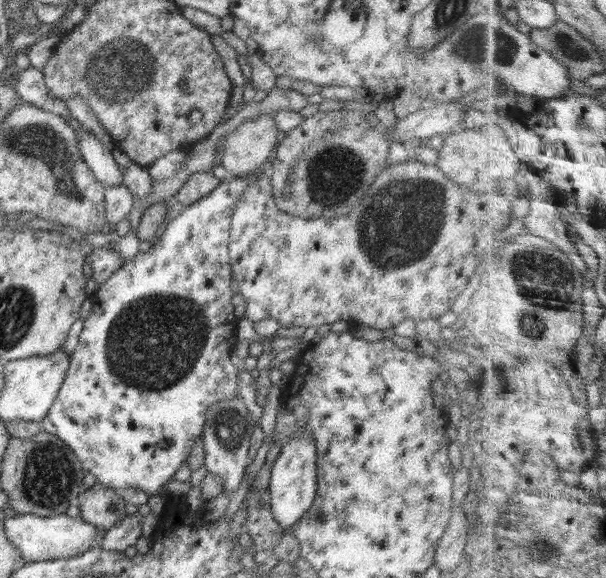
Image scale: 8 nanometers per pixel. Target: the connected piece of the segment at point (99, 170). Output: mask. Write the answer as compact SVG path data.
M89 129L79 131L76 136L81 156L95 178L105 187L124 186L122 172L111 151Z

